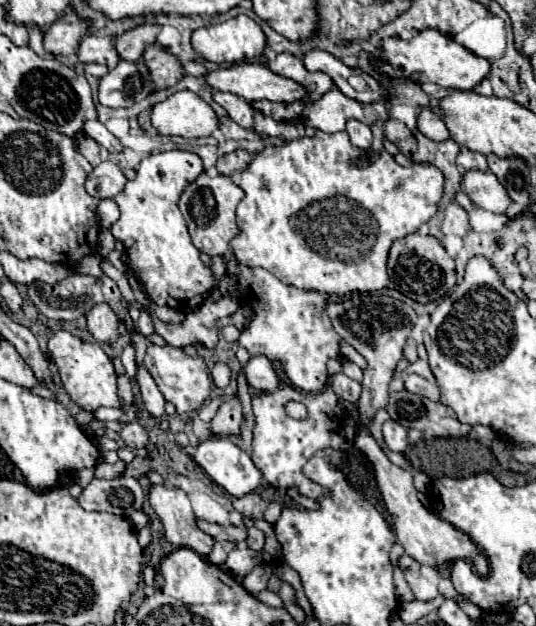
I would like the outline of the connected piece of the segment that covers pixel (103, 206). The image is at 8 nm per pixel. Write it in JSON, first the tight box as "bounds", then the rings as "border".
{"bounds":[98,198,120,228],"border":[[[110,198],[108,200],[100,200],[98,218],[100,218],[100,224],[104,228],[110,228],[118,220],[118,216],[120,216],[120,210],[118,210],[118,206],[116,206],[114,200],[110,200]]]}

